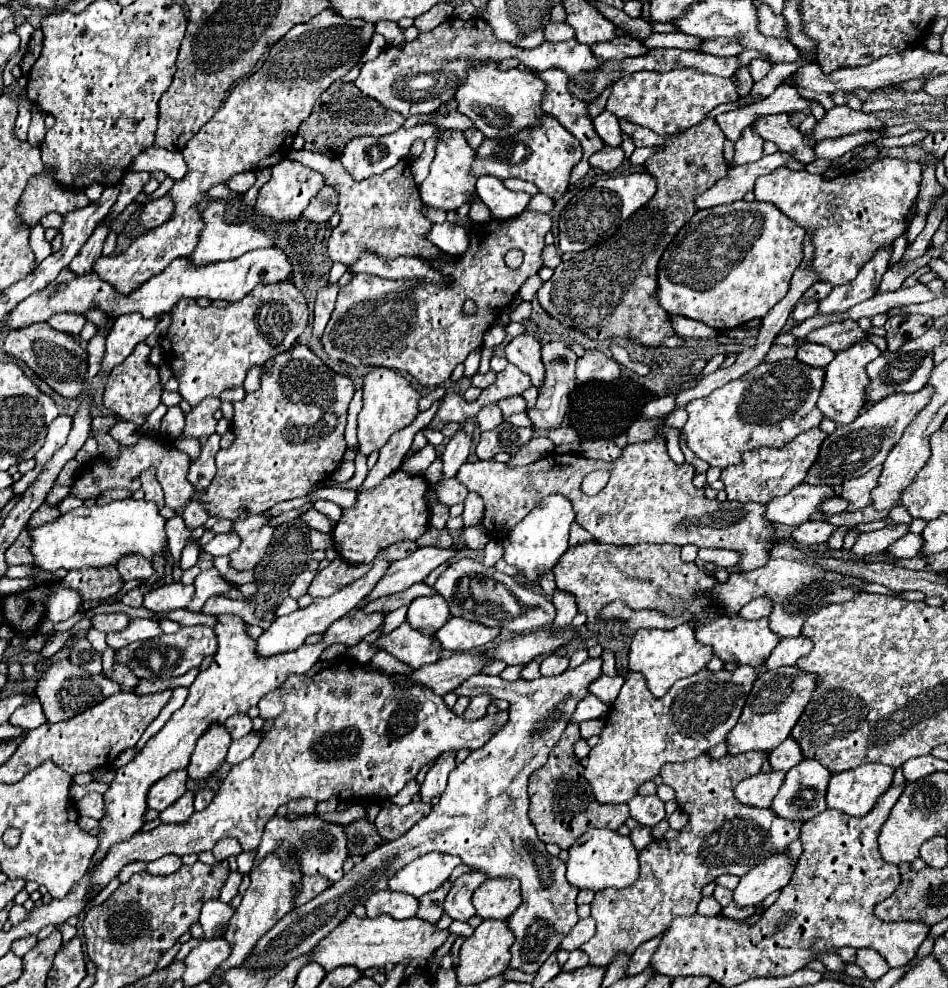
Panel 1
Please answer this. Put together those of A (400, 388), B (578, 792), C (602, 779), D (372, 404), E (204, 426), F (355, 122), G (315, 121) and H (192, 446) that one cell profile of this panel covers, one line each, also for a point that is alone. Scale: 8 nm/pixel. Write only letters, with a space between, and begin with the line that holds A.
A D
B
C
E
F G
H

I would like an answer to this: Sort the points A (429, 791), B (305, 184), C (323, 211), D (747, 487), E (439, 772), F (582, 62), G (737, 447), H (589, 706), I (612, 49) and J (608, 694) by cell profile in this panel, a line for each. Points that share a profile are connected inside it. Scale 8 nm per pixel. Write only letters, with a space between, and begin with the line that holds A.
A E
B
C
D
F
G
H
I
J

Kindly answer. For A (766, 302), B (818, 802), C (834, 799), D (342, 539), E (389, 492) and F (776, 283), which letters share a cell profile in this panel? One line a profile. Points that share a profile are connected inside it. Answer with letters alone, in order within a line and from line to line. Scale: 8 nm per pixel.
A F
B
C
D E

